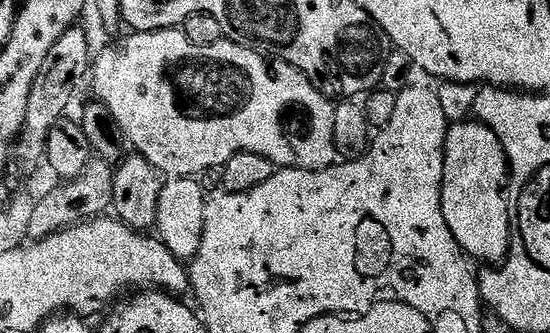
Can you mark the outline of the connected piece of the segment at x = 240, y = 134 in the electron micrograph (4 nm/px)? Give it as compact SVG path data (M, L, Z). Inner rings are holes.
M177 28L133 32L117 49L96 53L91 64L93 96L109 108L121 134L136 155L147 158L158 173L169 178L197 178L211 167L225 167L240 152L263 154L274 169L298 168L318 172L332 168L339 157L335 148L335 104L298 68L284 62L268 64L262 53L221 39L211 46L195 46Z

